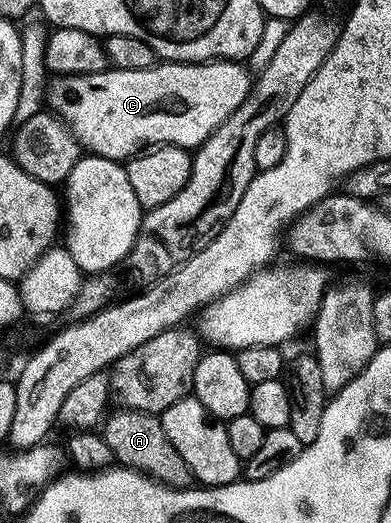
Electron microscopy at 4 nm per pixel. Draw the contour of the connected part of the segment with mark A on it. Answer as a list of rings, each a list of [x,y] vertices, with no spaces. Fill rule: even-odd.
[[[124,408],[113,412],[104,419],[101,435],[104,447],[109,448],[118,465],[136,470],[137,473],[142,473],[153,481],[161,482],[173,489],[186,489],[192,483],[192,474],[186,468],[183,456],[175,451],[175,446],[167,439],[158,415]]]

